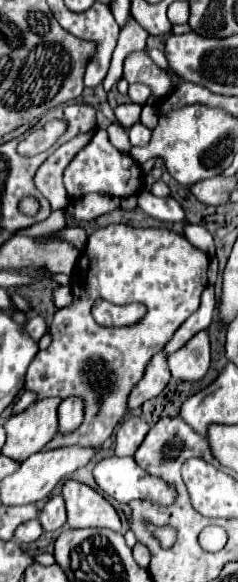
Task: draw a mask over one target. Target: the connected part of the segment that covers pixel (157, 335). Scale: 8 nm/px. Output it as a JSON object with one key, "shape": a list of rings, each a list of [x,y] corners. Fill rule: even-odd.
{"shape":[[[108,225],[104,229],[94,231],[88,237],[86,249],[78,259],[76,275],[82,283],[72,283],[74,303],[66,309],[56,311],[50,335],[52,343],[46,351],[38,351],[34,361],[28,367],[26,373],[26,389],[36,391],[40,385],[70,385],[70,395],[80,395],[86,401],[86,415],[82,425],[72,433],[58,433],[44,449],[58,449],[66,445],[84,445],[84,447],[98,447],[104,443],[112,433],[118,421],[126,413],[126,399],[130,389],[136,385],[136,381],[142,377],[146,363],[162,351],[162,347],[170,341],[174,331],[198,309],[200,295],[204,287],[208,285],[206,279],[208,271],[208,255],[198,251],[188,243],[188,239],[182,233],[168,231],[168,229],[134,229],[128,225]],[[96,299],[106,299],[110,303],[126,305],[126,303],[144,303],[148,307],[148,313],[142,323],[132,327],[100,327],[92,315],[90,307]],[[106,395],[114,395],[114,413],[110,415],[106,407]]]}

